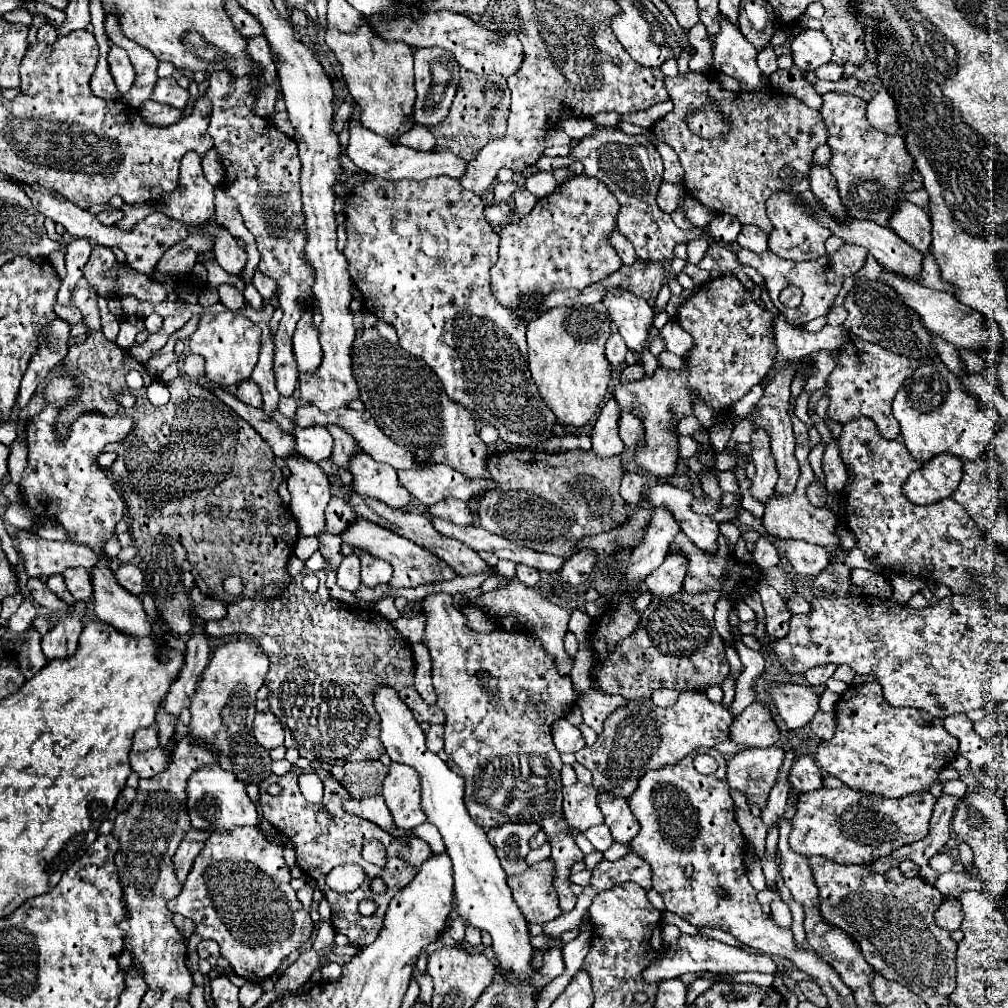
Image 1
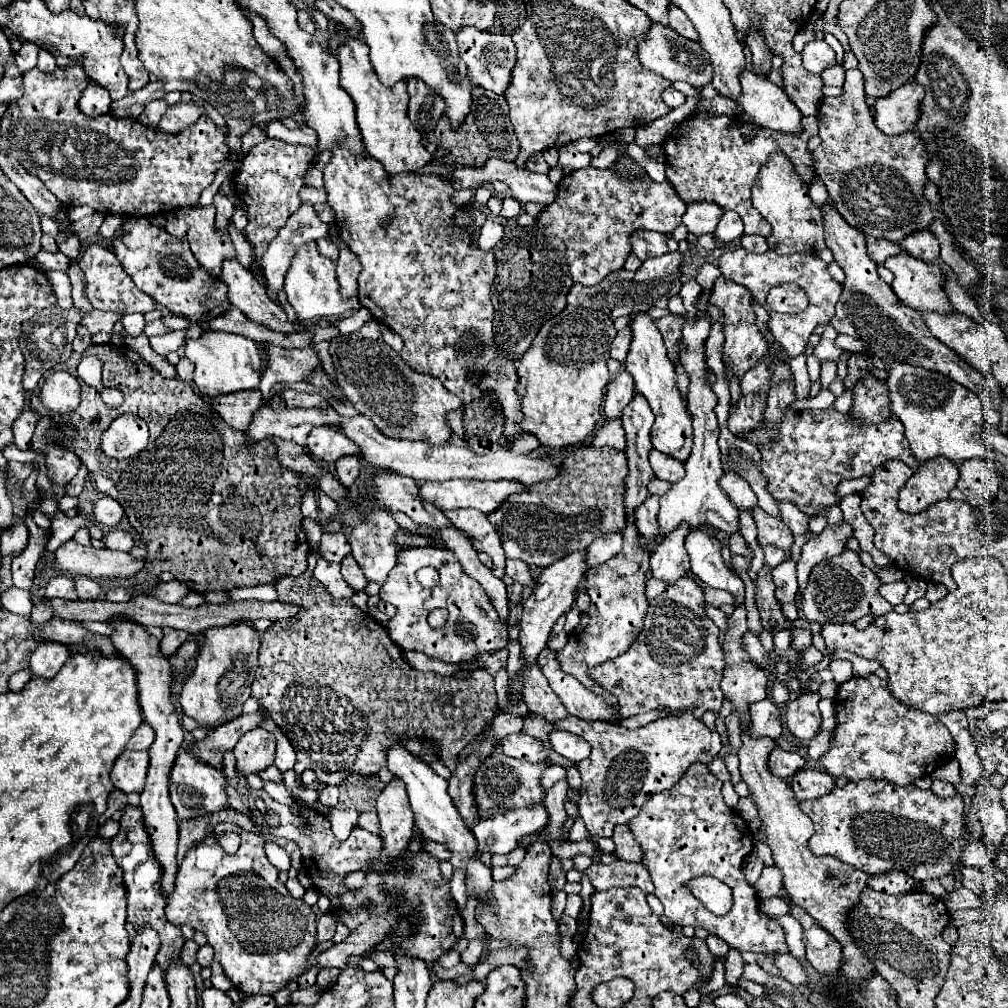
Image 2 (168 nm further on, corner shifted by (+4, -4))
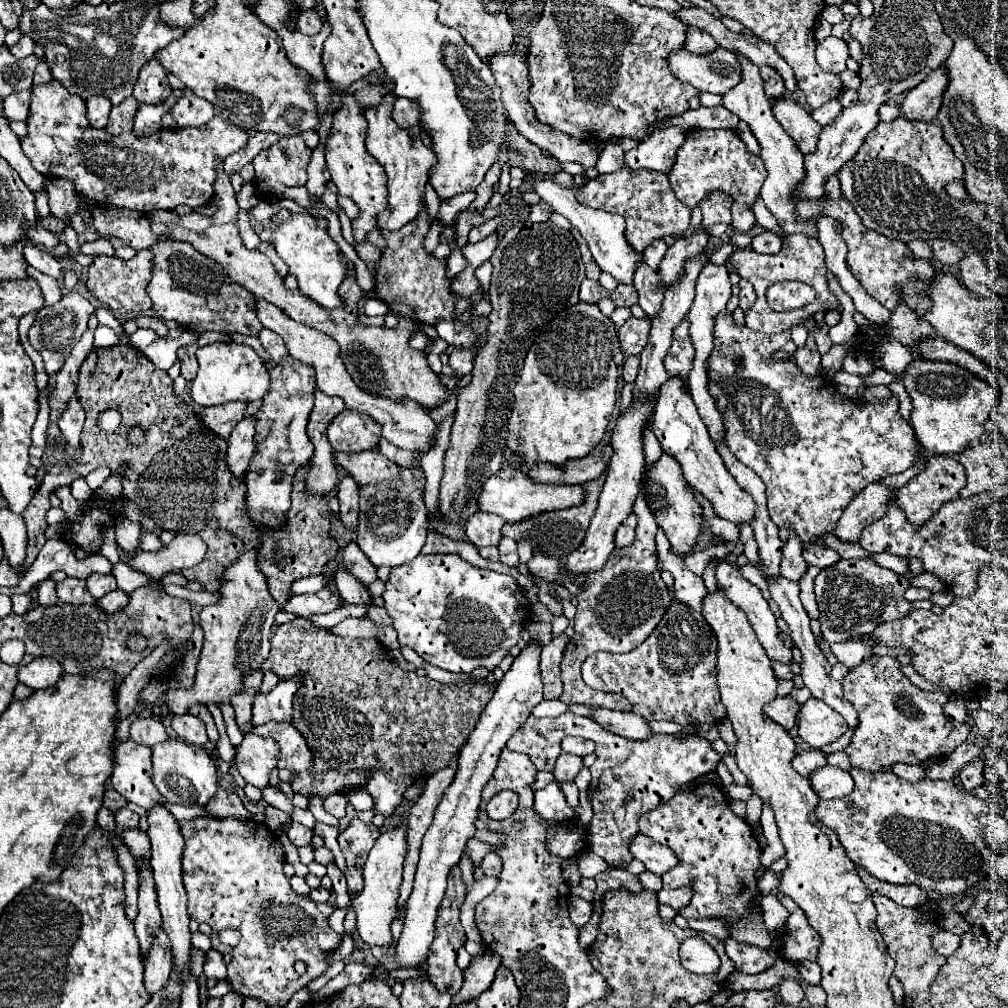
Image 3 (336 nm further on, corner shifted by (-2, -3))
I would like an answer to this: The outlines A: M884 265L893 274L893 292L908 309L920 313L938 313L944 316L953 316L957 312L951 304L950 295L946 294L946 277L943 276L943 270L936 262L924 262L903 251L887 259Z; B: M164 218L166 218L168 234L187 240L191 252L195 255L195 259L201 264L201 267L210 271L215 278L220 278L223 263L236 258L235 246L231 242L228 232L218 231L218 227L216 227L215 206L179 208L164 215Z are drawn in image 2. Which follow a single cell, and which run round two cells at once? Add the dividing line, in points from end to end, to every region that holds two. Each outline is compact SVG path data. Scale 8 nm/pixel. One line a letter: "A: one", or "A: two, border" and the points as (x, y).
A: one
B: one

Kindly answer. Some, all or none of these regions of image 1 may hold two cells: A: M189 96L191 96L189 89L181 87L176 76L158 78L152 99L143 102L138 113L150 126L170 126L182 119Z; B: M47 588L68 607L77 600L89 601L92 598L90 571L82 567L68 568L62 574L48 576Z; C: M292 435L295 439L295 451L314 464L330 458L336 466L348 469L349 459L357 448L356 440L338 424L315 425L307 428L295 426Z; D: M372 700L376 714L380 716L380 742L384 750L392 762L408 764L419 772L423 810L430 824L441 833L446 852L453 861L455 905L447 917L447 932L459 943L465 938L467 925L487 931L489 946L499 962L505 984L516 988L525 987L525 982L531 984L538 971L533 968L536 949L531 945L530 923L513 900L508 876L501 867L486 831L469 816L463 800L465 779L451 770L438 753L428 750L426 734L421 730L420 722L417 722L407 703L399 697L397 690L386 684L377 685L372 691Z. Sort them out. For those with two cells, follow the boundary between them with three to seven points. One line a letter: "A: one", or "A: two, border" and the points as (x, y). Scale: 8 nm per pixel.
A: two, border (151, 99), (167, 103), (182, 110)
B: two, border (62, 574), (66, 589), (76, 600)
C: two, border (324, 425), (333, 439), (330, 457)
D: one

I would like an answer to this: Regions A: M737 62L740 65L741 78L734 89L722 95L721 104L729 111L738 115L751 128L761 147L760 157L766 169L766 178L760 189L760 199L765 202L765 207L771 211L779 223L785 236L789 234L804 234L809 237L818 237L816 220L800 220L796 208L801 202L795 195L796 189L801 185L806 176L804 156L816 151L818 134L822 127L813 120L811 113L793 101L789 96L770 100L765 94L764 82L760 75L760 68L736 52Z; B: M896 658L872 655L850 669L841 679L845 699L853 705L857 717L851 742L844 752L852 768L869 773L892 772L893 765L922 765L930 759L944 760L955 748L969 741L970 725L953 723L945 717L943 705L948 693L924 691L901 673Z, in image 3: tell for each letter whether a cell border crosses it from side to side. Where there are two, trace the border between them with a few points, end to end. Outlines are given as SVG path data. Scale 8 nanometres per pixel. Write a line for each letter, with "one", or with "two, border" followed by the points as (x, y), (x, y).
A: two, border (770, 100), (774, 118), (804, 155)
B: one

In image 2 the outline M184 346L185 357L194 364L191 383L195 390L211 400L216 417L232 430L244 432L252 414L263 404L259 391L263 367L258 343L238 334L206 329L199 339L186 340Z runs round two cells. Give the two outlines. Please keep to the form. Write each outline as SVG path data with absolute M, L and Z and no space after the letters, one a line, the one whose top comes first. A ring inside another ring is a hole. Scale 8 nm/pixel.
M206 329L195 340L186 340L185 357L194 364L192 381L195 390L209 400L242 390L259 390L262 376L262 356L258 343L244 336Z
M242 390L211 400L216 417L224 420L232 430L241 432L245 431L248 423L251 423L252 414L262 404L262 393L259 390Z

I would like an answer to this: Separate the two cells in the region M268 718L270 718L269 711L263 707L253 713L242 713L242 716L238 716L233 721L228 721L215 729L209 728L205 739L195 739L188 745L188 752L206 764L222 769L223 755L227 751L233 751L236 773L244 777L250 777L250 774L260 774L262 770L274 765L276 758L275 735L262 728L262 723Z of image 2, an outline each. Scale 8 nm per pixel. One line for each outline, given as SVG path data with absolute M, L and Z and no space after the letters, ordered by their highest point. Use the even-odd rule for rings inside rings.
M263 707L253 713L242 713L242 716L233 721L228 721L215 729L209 728L205 739L195 739L188 745L188 752L206 764L222 769L225 752L232 751L243 734L262 727L262 723L268 718L269 711Z
M254 728L243 734L233 748L236 773L244 777L260 774L274 765L276 758L276 738L265 728Z

